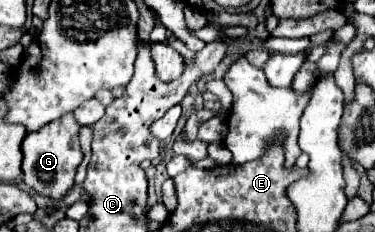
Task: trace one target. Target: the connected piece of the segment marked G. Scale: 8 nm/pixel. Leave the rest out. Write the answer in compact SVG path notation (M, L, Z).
M66 114L62 120L50 122L44 128L40 128L38 132L30 132L24 138L24 142L22 142L24 182L30 188L34 188L40 196L46 196L46 198L52 198L52 200L60 200L74 186L76 168L82 162L78 130L80 130L80 126L76 124L74 116Z

